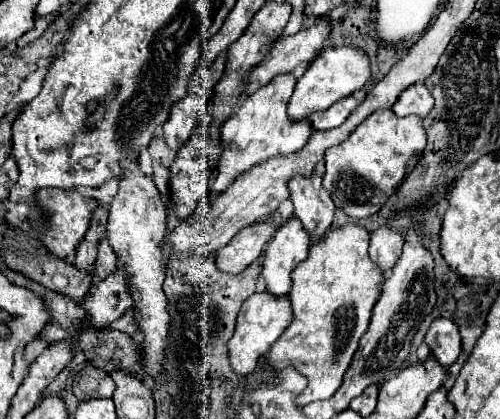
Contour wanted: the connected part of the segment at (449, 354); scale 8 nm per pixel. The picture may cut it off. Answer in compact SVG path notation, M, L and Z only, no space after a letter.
M438 317L432 321L428 333L426 333L426 339L424 339L430 349L432 349L432 355L444 365L444 367L450 367L458 355L460 355L460 331L458 331L458 325L452 321L452 319L446 319L446 317Z

